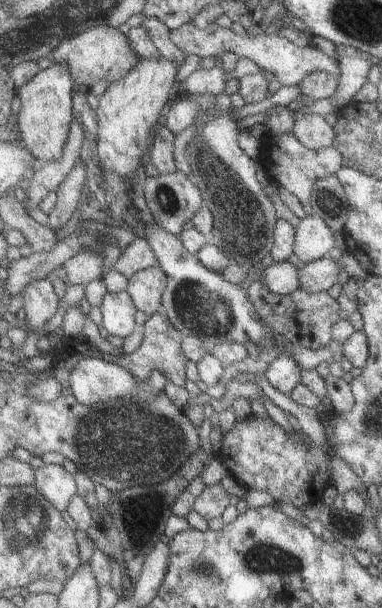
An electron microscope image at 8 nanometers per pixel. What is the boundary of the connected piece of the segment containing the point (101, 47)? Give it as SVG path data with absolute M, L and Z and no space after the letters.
M95 26L87 32L73 34L71 38L65 38L51 57L53 61L69 64L77 85L85 89L99 84L101 80L113 84L113 82L125 78L139 64L139 58L139 54L131 48L127 34L107 26Z

